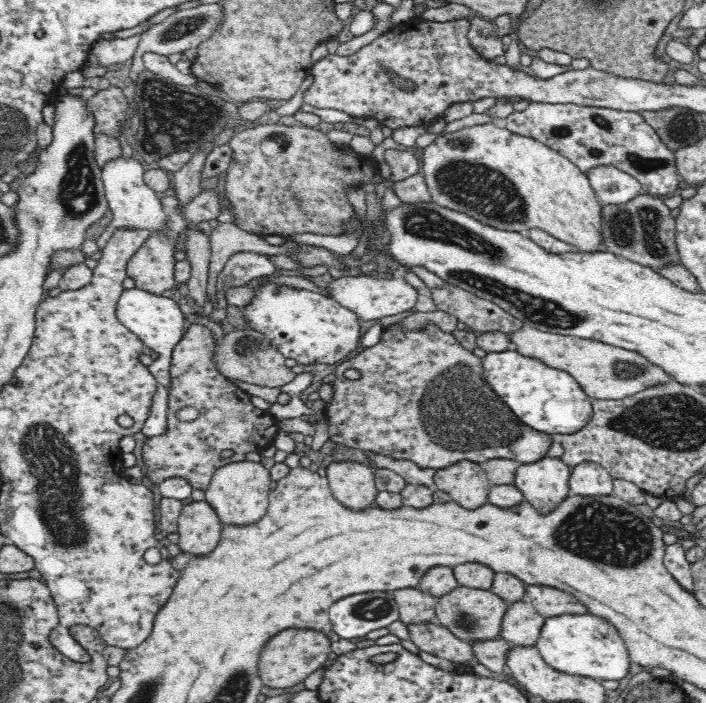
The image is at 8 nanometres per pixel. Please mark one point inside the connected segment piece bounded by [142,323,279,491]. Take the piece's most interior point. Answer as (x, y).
(228, 426)

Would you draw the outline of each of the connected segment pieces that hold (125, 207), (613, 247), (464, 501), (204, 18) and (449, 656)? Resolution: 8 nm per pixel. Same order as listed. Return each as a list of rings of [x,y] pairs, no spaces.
[[[120,154],[118,158],[106,160],[106,164],[101,167],[101,179],[105,188],[105,197],[110,206],[110,212],[114,215],[114,219],[105,229],[100,237],[96,240],[97,250],[102,252],[107,240],[113,234],[118,226],[125,228],[145,228],[151,232],[162,230],[164,222],[166,222],[168,211],[163,208],[162,202],[156,196],[146,183],[144,183],[143,174],[144,167],[142,161],[132,156],[124,156]]]
[[[648,194],[638,195],[624,205],[601,203],[602,246],[612,254],[619,254],[632,262],[651,267],[658,273],[660,266],[680,265],[676,251],[674,217],[664,201]]]
[[[471,461],[437,469],[434,483],[436,490],[448,493],[454,502],[468,510],[482,506],[492,486],[481,465]]]
[[[204,4],[190,10],[182,10],[170,14],[162,22],[148,27],[141,34],[136,54],[156,53],[162,56],[170,56],[170,54],[186,53],[195,50],[200,42],[204,42],[220,24],[223,13],[219,4]]]
[[[436,620],[406,624],[406,628],[409,638],[419,650],[425,650],[428,654],[446,658],[450,662],[455,662],[457,666],[459,664],[468,665],[468,662],[474,660],[472,645],[454,636],[448,628]]]

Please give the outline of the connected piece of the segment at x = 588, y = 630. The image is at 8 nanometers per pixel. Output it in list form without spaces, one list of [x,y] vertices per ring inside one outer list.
[[[589,611],[545,617],[535,647],[548,666],[568,674],[579,674],[598,681],[620,680],[630,670],[631,660],[617,628]]]

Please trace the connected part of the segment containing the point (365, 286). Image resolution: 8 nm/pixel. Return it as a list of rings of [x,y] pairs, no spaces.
[[[404,270],[390,274],[390,277],[344,276],[329,284],[331,297],[342,306],[353,310],[362,320],[378,320],[384,316],[400,314],[414,308],[418,291],[404,279]]]

